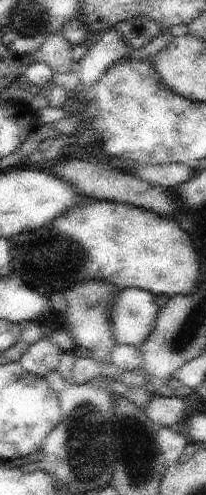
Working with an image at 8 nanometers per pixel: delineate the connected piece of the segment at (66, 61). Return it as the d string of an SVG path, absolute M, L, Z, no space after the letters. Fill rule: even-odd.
M62 31L49 33L41 45L39 55L55 74L76 70L76 64L72 59L72 46L65 39Z

